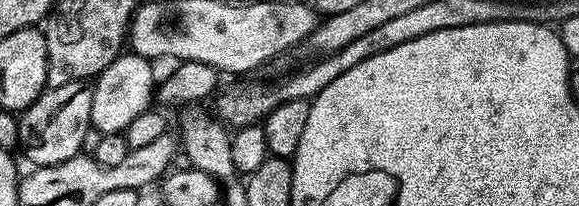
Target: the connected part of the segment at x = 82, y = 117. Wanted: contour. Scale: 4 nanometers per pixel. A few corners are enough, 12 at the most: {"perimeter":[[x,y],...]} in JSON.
{"perimeter":[[87,79],[48,88],[19,113],[19,151],[45,168],[81,155]]}

